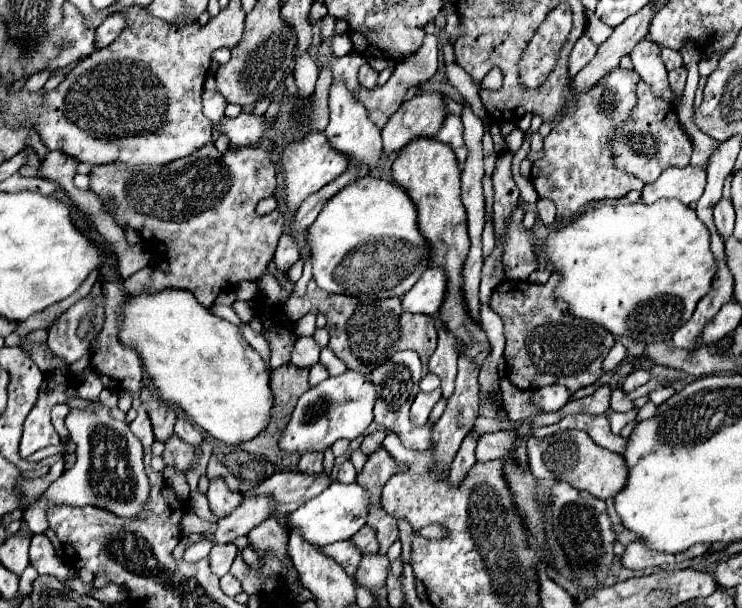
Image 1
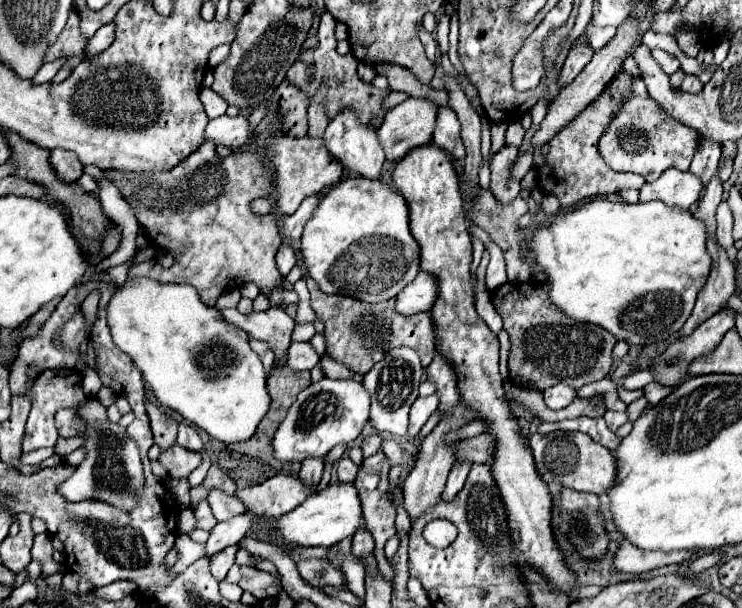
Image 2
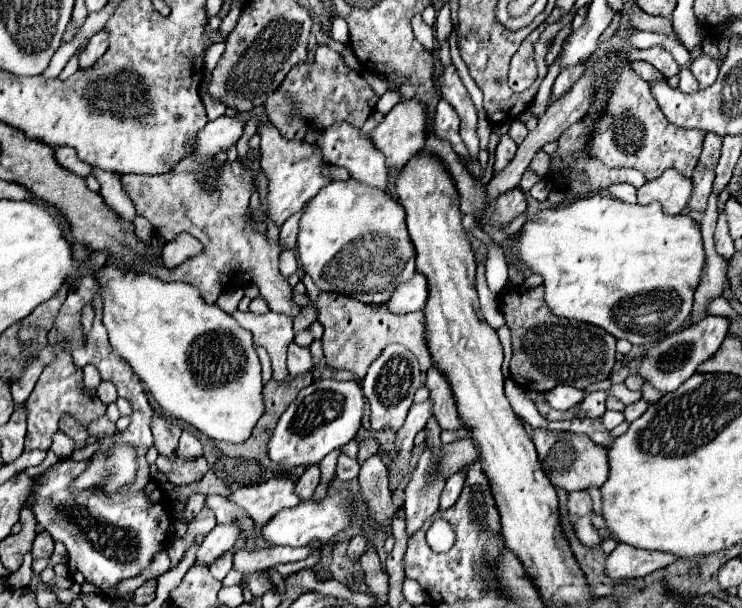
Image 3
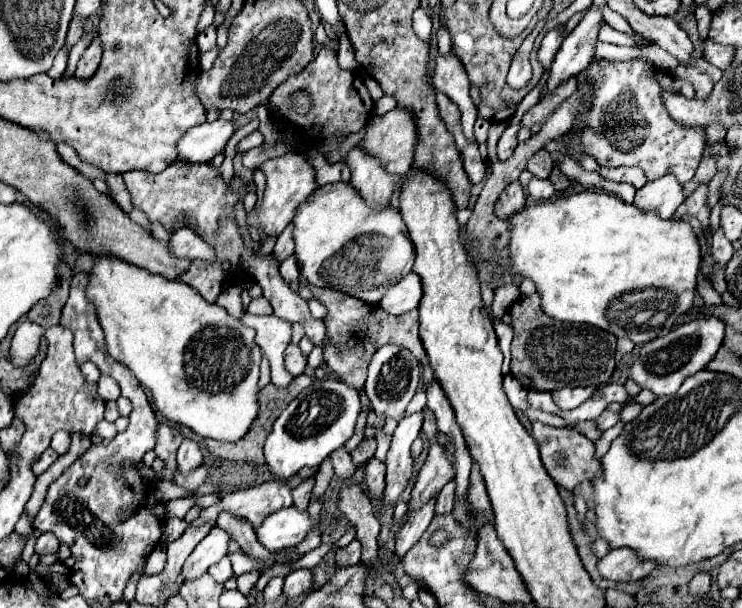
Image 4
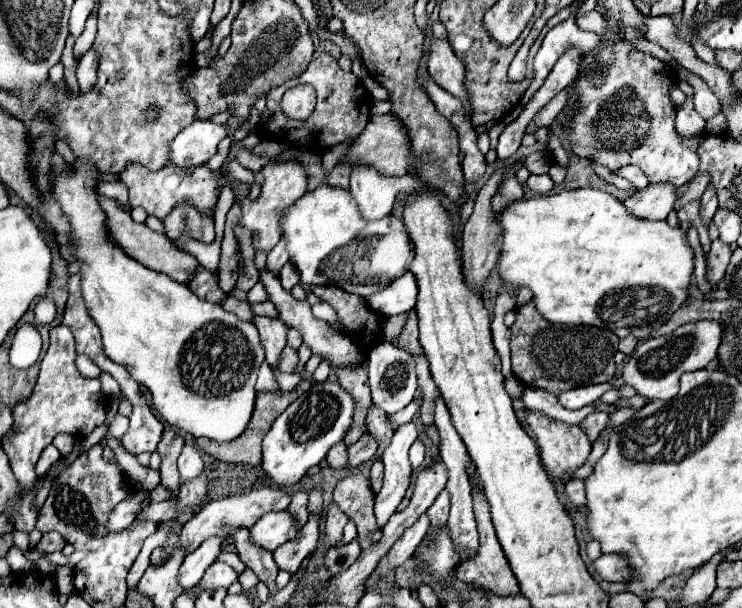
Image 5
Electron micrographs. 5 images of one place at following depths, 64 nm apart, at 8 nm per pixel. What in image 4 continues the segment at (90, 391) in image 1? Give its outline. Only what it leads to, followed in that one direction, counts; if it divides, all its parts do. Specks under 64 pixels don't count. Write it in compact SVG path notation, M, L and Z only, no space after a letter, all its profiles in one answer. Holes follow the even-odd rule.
M87 361L82 363L79 367L86 381L98 382L100 377L100 371L94 363Z

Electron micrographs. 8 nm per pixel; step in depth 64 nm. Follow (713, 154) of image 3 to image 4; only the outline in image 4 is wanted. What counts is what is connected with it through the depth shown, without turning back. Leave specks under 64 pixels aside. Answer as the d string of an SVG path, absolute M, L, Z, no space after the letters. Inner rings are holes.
M714 124L714 126L708 126L704 128L706 130L706 138L708 138L708 144L716 144L716 142L724 142L724 136L726 136L726 128L722 124ZM702 158L700 166L698 166L698 170L696 170L696 176L694 176L688 184L684 184L684 194L686 194L686 198L688 198L700 184L710 182L714 174L716 174L716 160L714 160L714 158Z

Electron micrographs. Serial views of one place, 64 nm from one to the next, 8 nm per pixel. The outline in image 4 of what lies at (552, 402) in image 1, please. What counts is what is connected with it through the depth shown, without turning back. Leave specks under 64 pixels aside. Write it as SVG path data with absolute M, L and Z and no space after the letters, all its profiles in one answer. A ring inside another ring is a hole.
M592 386L592 388L562 388L562 390L552 392L552 396L554 396L554 402L562 410L572 410L572 408L584 404L590 396L594 396L596 390L598 390L596 386Z

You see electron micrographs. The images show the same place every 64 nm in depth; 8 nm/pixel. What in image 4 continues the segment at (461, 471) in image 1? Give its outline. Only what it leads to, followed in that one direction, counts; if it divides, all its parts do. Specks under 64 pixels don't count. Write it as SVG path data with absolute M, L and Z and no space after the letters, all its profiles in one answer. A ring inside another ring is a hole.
M452 480L440 490L438 498L436 498L436 516L438 514L450 514L454 508L454 486L452 486Z

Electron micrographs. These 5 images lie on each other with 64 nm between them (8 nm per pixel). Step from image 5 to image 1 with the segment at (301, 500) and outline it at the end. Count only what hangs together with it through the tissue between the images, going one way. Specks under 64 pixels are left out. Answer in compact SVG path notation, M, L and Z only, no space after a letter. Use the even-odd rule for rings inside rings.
M306 452L298 462L298 470L304 474L320 474L322 472L322 452Z

